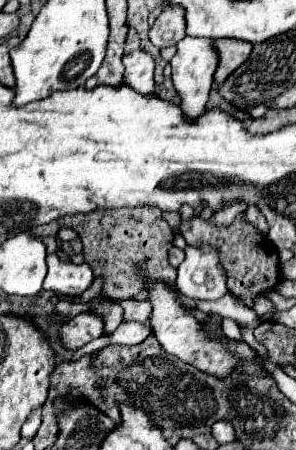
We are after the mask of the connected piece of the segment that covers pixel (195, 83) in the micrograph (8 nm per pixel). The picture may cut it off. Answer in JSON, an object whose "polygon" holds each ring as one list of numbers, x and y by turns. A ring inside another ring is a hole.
{"polygon":[[185,36,183,40,177,42,177,54,171,58,171,68,173,68,173,86,177,90,177,96,181,98,179,108,183,110,183,116,193,120,205,114,209,90,213,84,213,74,217,68,217,54,213,54,213,40,209,38,189,38]]}

